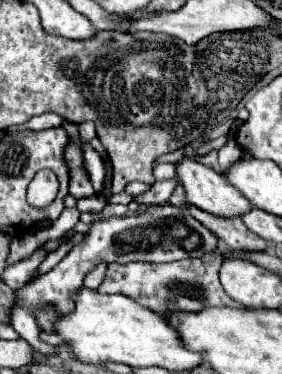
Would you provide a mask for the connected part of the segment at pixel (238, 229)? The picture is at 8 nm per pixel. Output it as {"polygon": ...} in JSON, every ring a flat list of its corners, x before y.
{"polygon":[[186,205,184,209,204,227,212,229,212,233,216,233,234,251,262,251,266,247,264,239,248,231,240,217,218,217,198,209,196,205]]}

